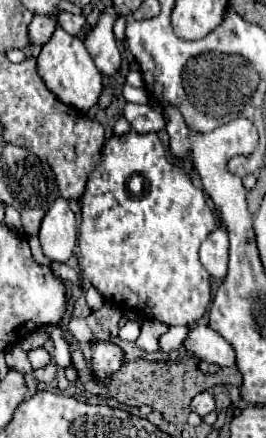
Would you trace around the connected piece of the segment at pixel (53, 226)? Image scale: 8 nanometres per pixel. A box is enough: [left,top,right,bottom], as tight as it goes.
[39,197,77,261]

